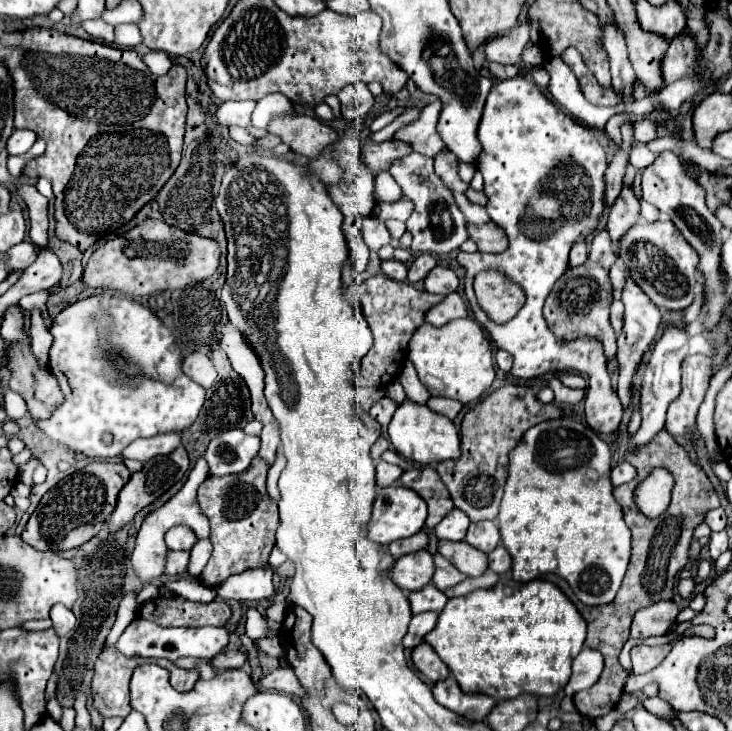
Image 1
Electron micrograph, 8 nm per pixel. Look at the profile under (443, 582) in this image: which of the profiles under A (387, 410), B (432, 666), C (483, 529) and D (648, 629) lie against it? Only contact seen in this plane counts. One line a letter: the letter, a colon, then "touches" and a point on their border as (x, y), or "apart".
A: apart
B: apart
C: apart
D: apart

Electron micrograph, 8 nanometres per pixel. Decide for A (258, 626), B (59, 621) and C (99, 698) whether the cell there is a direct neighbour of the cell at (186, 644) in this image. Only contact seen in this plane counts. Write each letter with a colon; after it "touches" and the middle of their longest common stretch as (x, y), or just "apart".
A: apart
B: apart
C: touches (130, 657)

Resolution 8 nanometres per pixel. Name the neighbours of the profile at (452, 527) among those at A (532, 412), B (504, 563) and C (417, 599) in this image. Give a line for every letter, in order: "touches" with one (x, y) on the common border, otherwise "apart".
A: touches (464, 513)
B: apart
C: apart

